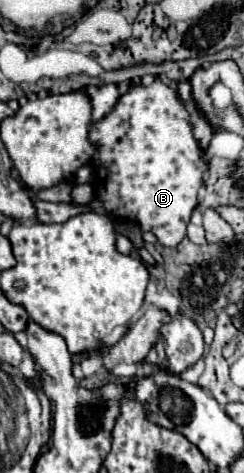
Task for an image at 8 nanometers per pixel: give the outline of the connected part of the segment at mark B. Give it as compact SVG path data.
M160 79L148 87L142 83L130 87L128 93L118 99L112 113L92 123L90 141L100 145L96 153L96 197L106 213L132 219L142 231L152 231L162 245L176 247L186 235L186 225L198 205L198 191L204 185L204 173L208 171L206 153L194 137L190 115L176 89Z

